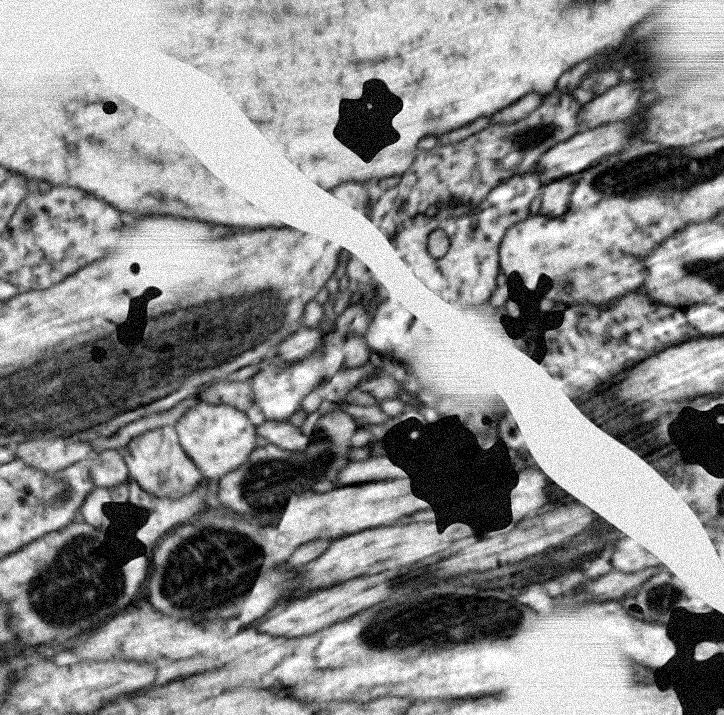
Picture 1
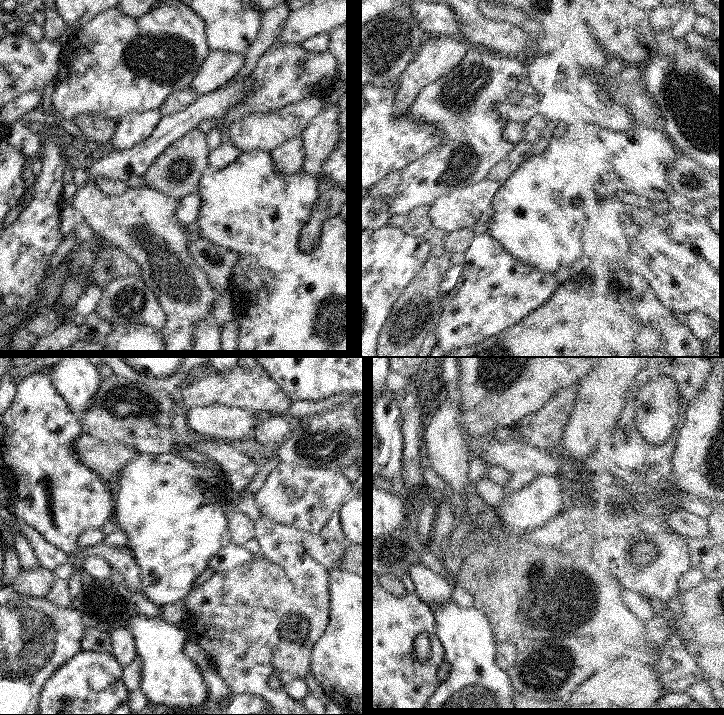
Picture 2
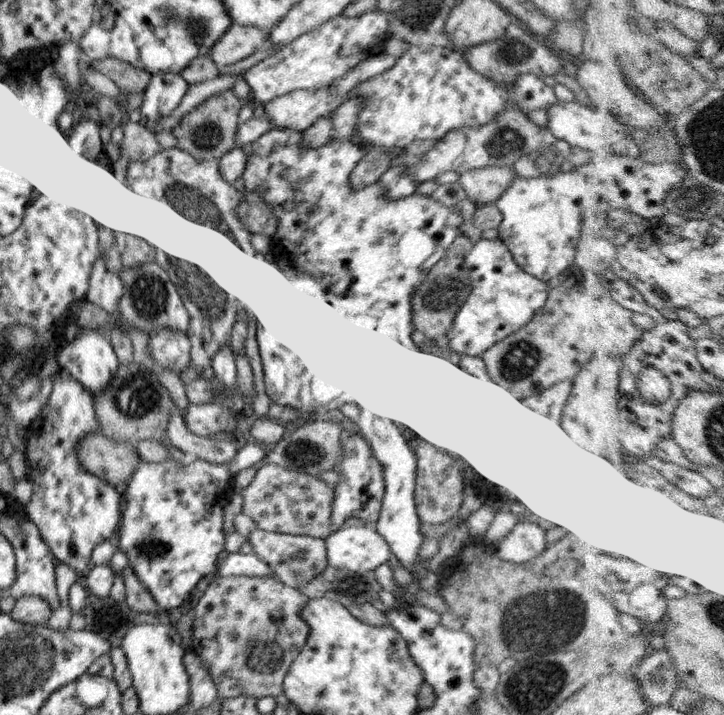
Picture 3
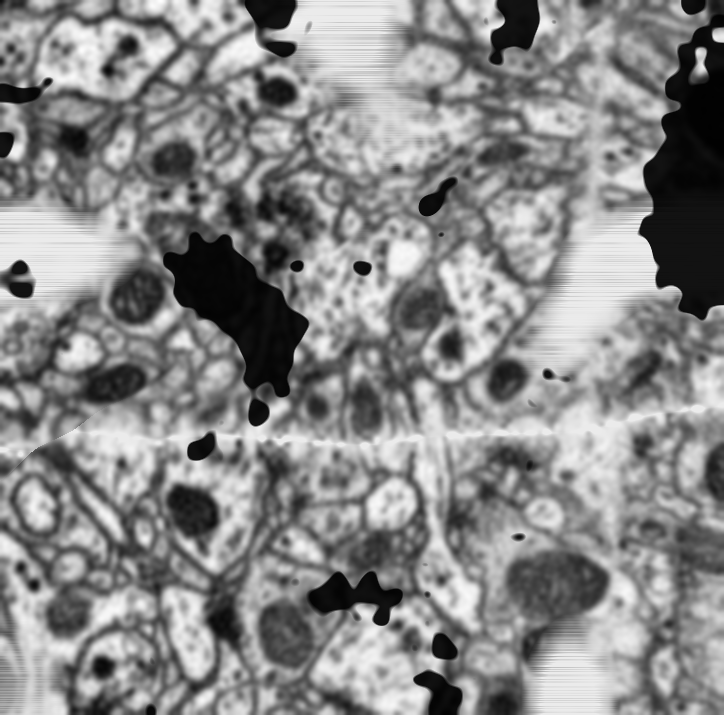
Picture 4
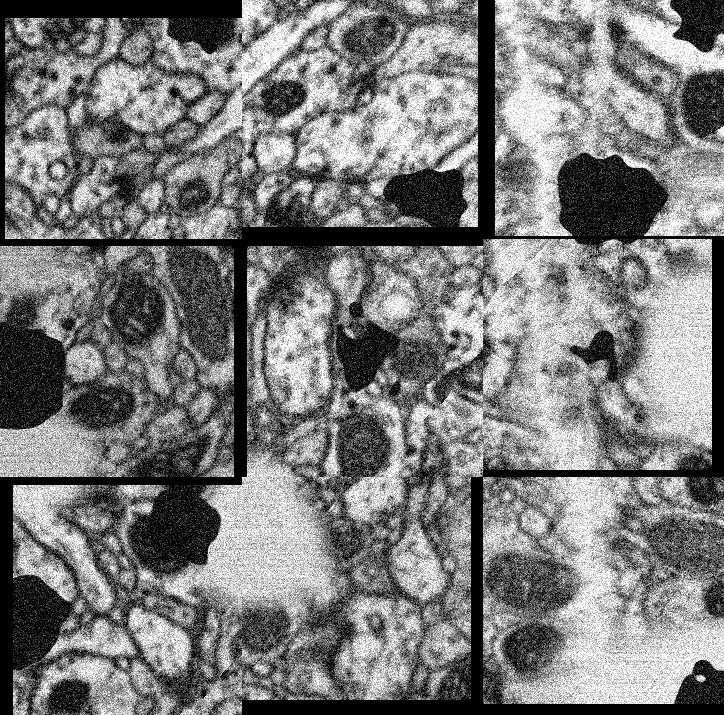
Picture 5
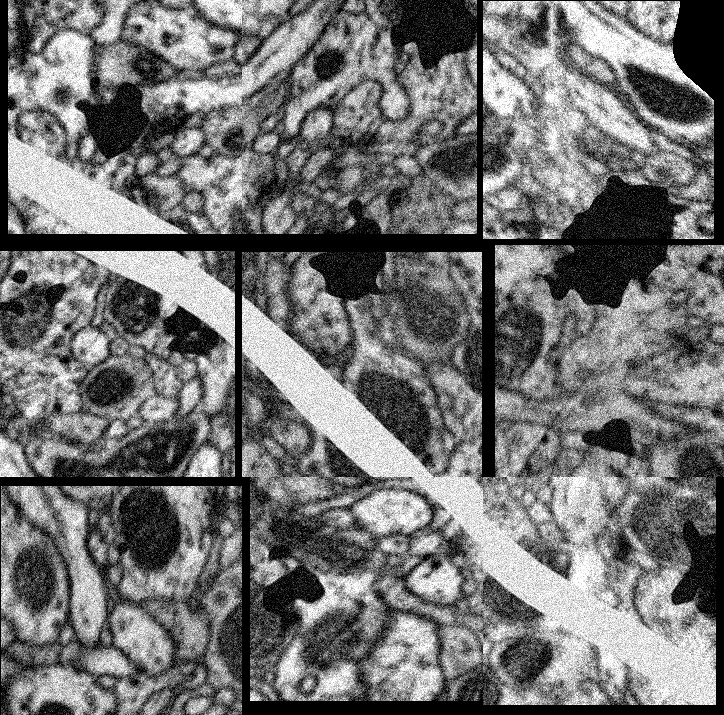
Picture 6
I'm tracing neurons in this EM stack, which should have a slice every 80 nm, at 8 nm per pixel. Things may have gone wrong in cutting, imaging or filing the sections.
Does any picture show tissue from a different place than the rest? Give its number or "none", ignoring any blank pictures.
1

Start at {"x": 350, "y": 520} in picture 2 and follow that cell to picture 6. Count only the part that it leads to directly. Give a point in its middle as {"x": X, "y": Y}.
{"x": 394, "y": 513}

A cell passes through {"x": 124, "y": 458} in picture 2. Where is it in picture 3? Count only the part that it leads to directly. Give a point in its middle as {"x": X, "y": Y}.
{"x": 115, "y": 463}

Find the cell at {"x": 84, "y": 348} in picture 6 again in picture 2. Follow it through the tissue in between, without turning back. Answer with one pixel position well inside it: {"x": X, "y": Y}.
{"x": 76, "y": 378}

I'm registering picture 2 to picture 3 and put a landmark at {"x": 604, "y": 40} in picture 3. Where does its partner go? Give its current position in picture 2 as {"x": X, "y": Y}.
{"x": 553, "y": 36}

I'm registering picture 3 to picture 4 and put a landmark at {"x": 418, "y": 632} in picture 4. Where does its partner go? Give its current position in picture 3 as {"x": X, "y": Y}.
{"x": 393, "y": 672}

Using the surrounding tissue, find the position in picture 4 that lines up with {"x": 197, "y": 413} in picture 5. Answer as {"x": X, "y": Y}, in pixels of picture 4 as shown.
{"x": 232, "y": 364}

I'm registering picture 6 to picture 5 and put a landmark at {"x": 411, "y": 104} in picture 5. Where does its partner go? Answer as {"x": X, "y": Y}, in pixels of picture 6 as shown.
{"x": 428, "y": 74}

